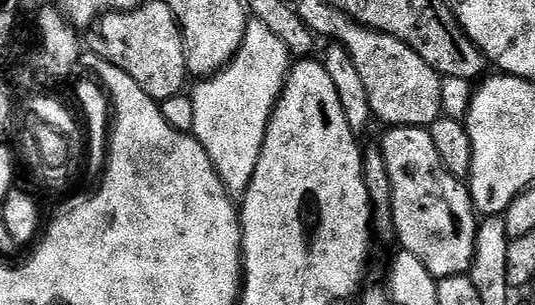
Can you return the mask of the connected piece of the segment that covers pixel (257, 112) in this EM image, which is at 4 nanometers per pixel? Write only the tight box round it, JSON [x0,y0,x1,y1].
[190,19,291,198]

